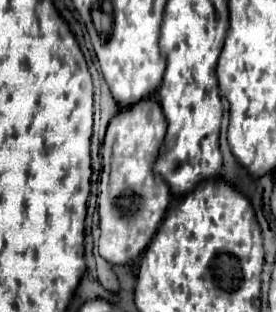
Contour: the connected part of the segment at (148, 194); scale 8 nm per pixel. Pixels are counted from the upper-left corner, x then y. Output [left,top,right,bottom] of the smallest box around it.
[97,99,171,265]

